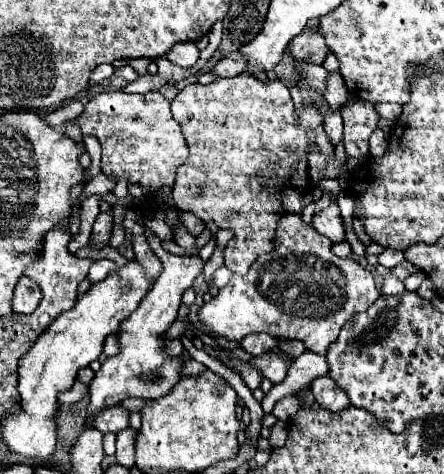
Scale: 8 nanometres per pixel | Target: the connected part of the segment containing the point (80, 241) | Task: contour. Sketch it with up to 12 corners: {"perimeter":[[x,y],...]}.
{"perimeter":[[92,195],[82,202],[79,235],[69,251],[87,245],[102,199]]}

